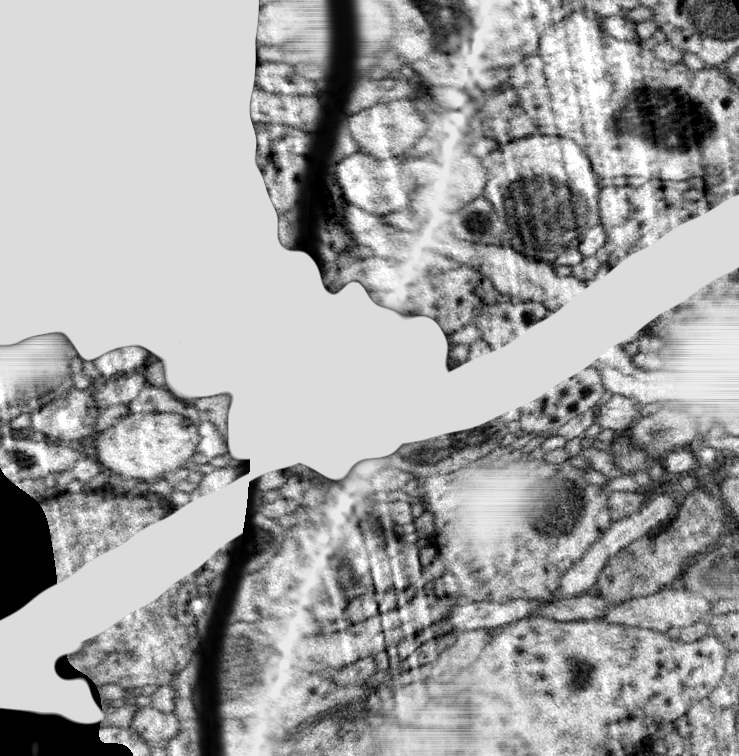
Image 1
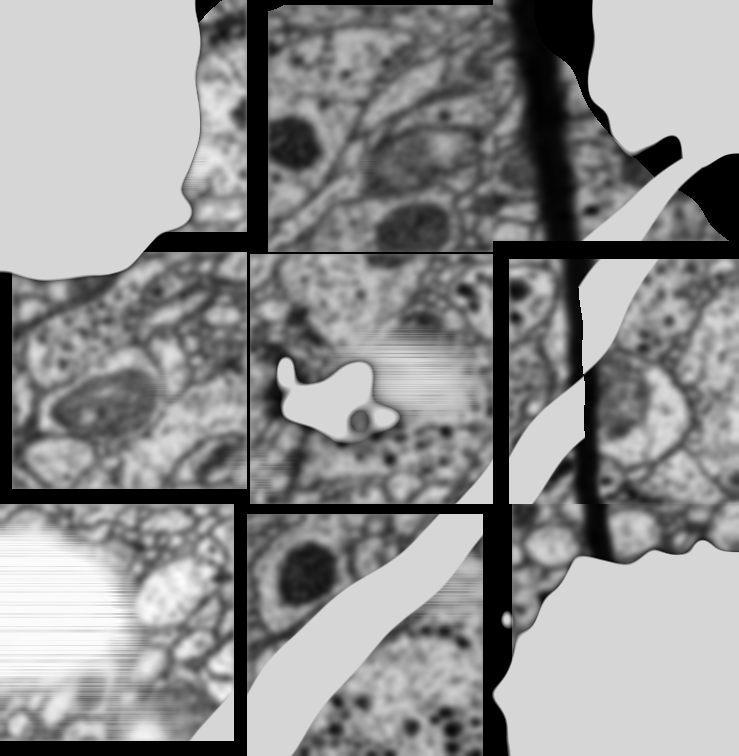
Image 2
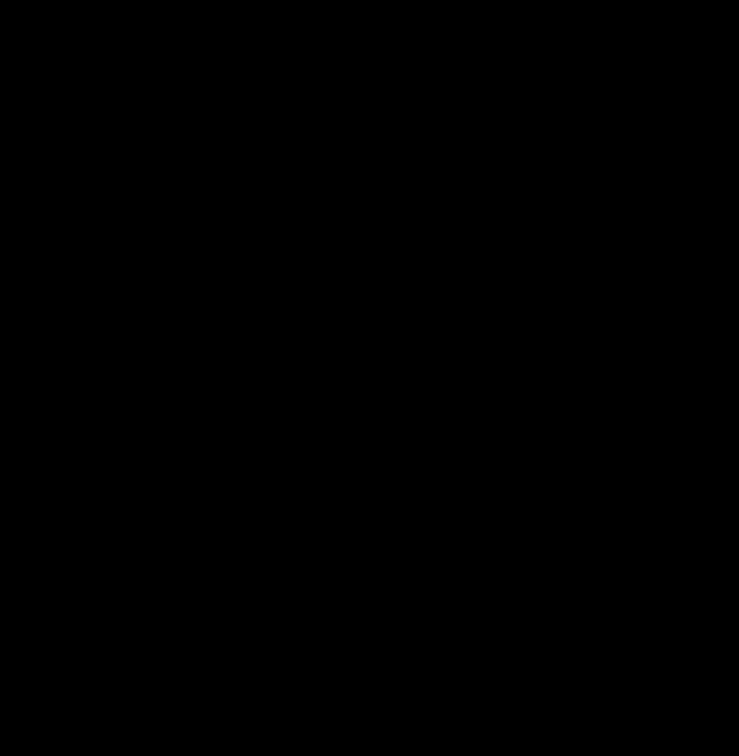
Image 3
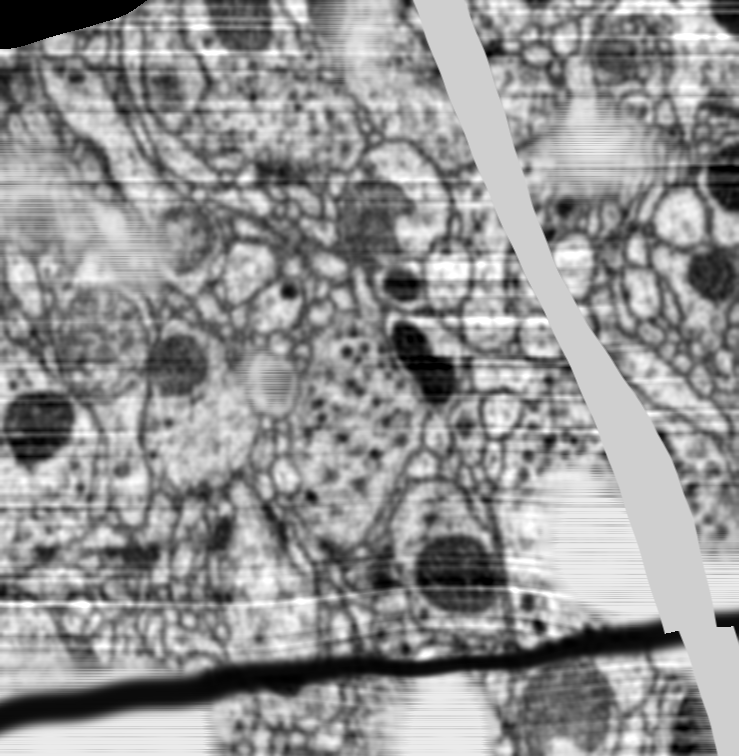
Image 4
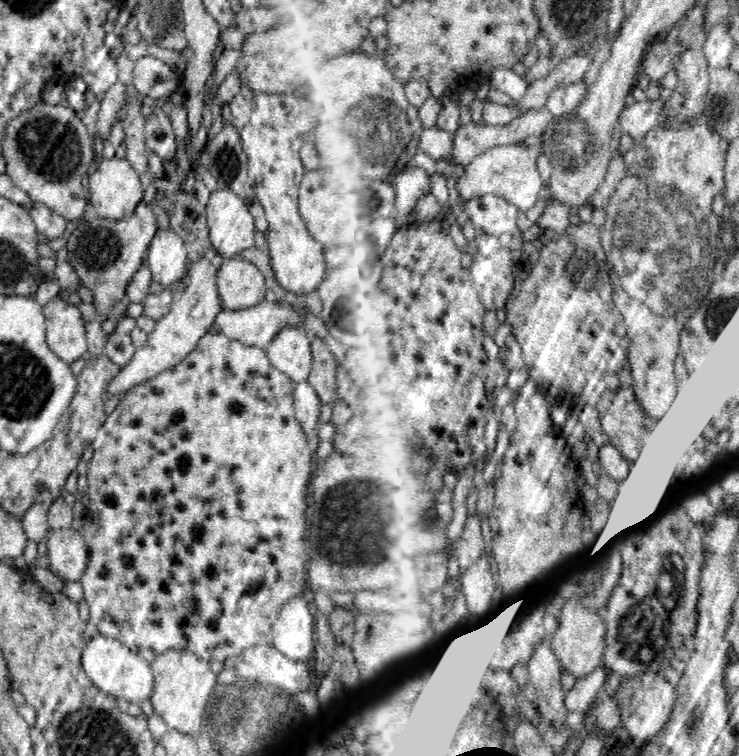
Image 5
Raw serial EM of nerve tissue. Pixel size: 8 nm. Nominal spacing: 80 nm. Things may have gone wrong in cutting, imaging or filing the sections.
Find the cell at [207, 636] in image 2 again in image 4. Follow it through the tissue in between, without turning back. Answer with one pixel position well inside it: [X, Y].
[496, 679]

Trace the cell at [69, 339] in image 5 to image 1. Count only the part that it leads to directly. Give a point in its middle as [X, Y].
[273, 26]

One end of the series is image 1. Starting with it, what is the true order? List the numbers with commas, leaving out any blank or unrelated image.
1, 2, 4, 5

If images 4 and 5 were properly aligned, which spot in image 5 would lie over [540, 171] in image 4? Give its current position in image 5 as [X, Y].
[245, 127]

